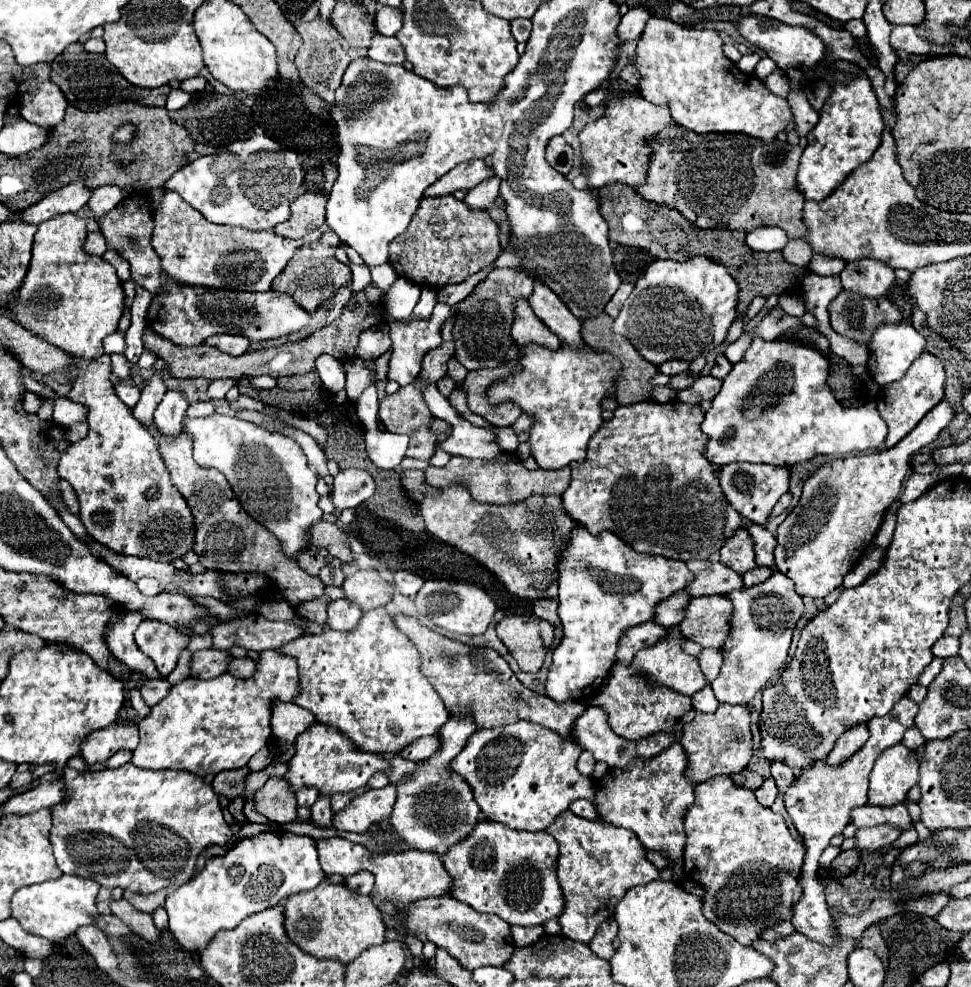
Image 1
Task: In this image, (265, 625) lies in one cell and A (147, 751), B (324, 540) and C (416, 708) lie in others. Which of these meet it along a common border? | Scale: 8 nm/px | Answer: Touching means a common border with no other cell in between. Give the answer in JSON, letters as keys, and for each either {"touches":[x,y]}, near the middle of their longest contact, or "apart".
{"A":{"touches":[269,649]},"B":"apart","C":{"touches":[292,640]}}

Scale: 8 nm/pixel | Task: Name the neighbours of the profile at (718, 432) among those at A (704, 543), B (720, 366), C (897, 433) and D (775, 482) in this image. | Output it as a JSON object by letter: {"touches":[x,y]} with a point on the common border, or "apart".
{"A":{"touches":[706,440]},"B":{"touches":[728,373]},"C":{"touches":[881,417]},"D":{"touches":[758,462]}}

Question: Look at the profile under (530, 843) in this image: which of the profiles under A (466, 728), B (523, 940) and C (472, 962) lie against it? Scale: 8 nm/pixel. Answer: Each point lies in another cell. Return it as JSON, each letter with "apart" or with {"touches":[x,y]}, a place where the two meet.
{"A":{"touches":[461,839]},"B":{"touches":[526,925]},"C":{"touches":[479,911]}}

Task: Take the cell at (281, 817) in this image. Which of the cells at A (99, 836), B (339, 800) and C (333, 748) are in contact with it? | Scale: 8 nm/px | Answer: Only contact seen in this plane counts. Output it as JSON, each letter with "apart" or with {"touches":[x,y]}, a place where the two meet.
{"A":{"touches":[285,823]},"B":"apart","C":{"touches":[289,784]}}

